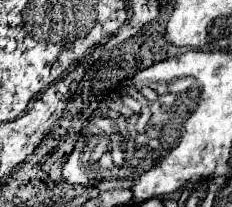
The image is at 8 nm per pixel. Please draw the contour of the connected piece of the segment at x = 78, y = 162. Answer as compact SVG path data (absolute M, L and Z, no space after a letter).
M80 136L80 140L76 142L74 152L70 154L70 158L64 164L64 180L70 182L70 184L88 184L88 182L94 182L94 180L90 180L90 176L88 176L84 164L82 164L84 146L86 146L86 140L84 140L84 136Z

